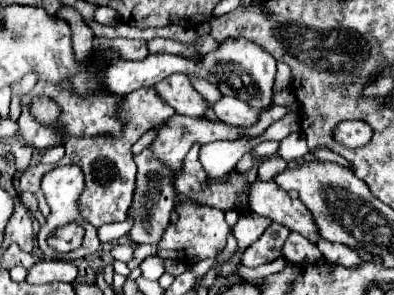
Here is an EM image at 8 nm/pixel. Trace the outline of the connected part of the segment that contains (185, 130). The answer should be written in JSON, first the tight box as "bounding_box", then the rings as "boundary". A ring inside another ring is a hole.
{"bounding_box":[154,104,298,172],"boundary":[[[272,104],[268,106],[266,110],[260,112],[258,116],[258,124],[250,126],[250,128],[238,128],[238,126],[230,126],[226,122],[220,122],[220,120],[206,120],[206,118],[190,118],[190,116],[178,116],[174,114],[166,124],[158,126],[158,136],[154,140],[154,154],[164,162],[168,164],[174,172],[178,172],[182,168],[182,160],[186,156],[186,152],[194,146],[194,144],[208,144],[208,142],[214,142],[214,140],[238,140],[238,138],[252,138],[252,136],[258,136],[262,134],[270,124],[274,124],[276,120],[284,118],[286,114],[290,112],[298,112],[298,104],[290,104],[290,106],[278,106],[278,104]]]}

